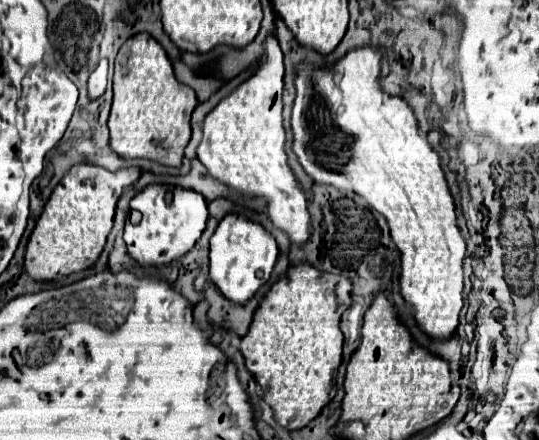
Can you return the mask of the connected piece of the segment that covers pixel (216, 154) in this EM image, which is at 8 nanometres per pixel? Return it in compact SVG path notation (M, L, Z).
M276 38L266 40L266 52L268 60L264 66L252 74L246 82L242 82L230 96L222 98L218 106L206 116L204 120L204 138L198 146L198 160L208 168L210 176L216 178L218 182L226 184L228 188L236 192L244 192L250 198L264 198L268 202L268 216L276 228L288 234L290 242L302 246L308 240L310 228L312 228L312 218L308 212L306 204L306 194L300 188L298 178L294 176L292 168L288 166L288 156L284 150L286 144L286 132L282 124L282 76L284 76L284 66L282 66L282 52L278 46Z

